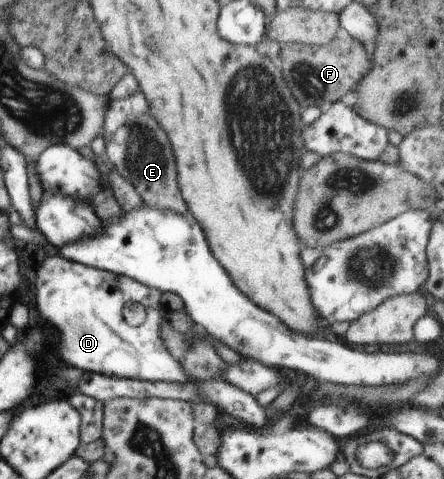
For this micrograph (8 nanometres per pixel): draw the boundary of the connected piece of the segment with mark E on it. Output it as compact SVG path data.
M142 92L126 99L111 100L105 115L103 136L109 166L135 185L143 203L153 208L168 208L176 214L188 212L176 182L176 160L172 146L164 130L160 130L158 122L150 116L150 108Z

